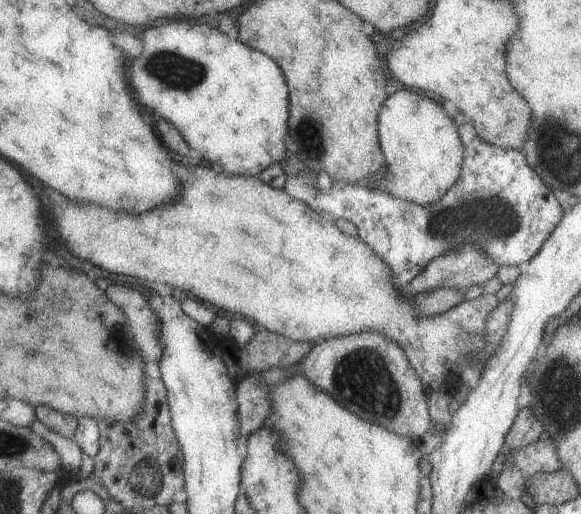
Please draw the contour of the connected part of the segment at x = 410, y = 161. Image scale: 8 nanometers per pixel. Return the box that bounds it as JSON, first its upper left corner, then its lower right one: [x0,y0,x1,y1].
[369,90,463,205]

